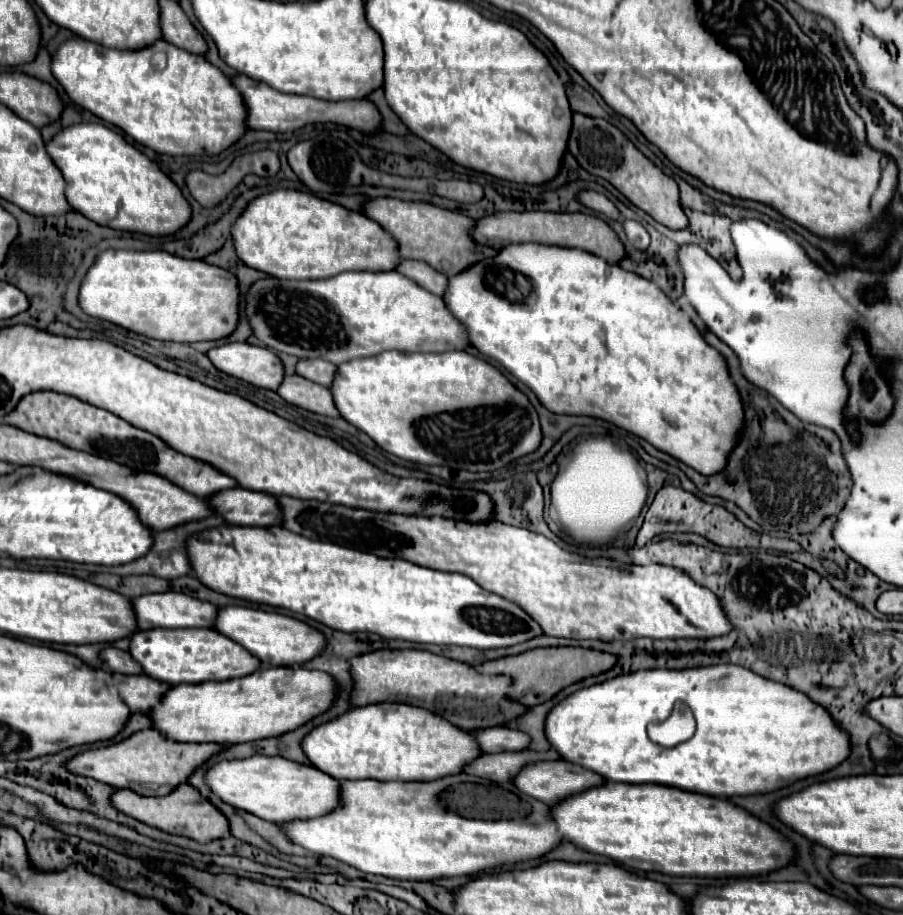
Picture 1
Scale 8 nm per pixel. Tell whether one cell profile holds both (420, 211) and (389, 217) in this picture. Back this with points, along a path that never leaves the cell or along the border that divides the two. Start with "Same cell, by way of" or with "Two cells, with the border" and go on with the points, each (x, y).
Same cell, by way of (405, 222)

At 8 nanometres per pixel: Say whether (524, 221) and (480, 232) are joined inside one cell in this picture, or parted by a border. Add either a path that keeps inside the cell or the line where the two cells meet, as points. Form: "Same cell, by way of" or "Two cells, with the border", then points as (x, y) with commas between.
Same cell, by way of (502, 221)

